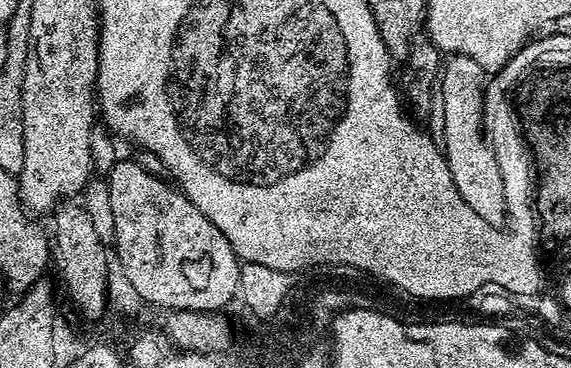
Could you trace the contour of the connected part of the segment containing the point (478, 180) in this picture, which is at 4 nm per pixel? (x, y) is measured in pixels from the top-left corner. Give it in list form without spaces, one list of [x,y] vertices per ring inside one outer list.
[[[452,55],[448,60],[451,61],[448,64],[446,61],[442,65],[441,75],[437,80],[437,96],[440,101],[443,99],[443,140],[441,139],[443,155],[447,158],[449,174],[453,174],[453,182],[461,198],[469,202],[469,210],[481,214],[485,222],[499,226],[507,220],[507,211],[505,210],[505,190],[501,186],[501,170],[497,170],[497,158],[483,136],[485,73],[471,57]]]

